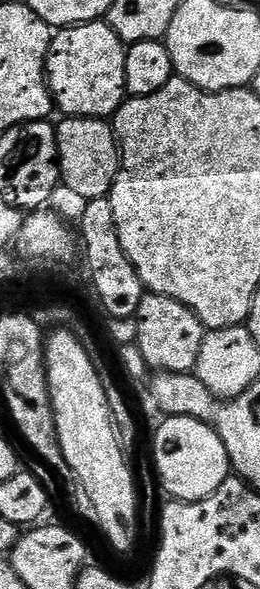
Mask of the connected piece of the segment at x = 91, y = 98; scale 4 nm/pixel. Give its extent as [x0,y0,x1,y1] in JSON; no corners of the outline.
[46,22,127,120]

